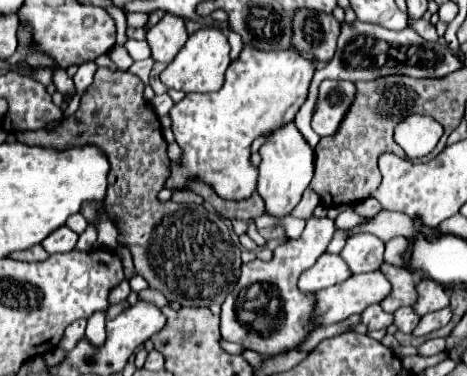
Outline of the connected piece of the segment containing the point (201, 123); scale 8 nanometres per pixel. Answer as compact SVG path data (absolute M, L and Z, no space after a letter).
M244 44L240 56L228 66L224 86L218 92L190 92L170 110L172 132L182 148L182 160L172 164L166 188L182 190L190 178L198 178L226 200L248 198L256 188L258 174L250 164L250 144L268 130L276 130L278 124L294 120L306 102L314 72L314 64L294 50L260 50Z

